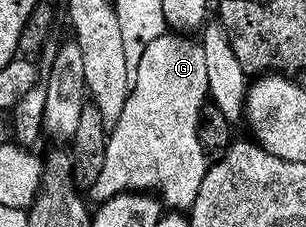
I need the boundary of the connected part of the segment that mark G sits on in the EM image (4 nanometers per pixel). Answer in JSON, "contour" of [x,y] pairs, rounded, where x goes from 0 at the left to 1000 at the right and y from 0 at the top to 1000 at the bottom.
{"contour":[[[549,141],[503,176],[464,247],[454,308],[438,335],[431,414],[415,441],[408,489],[399,493],[399,520],[363,577],[343,740],[304,789],[297,885],[337,899],[408,850],[493,850],[516,859],[533,903],[559,930],[624,930],[686,727],[654,599],[654,533],[683,405],[673,238],[644,172]]]}

